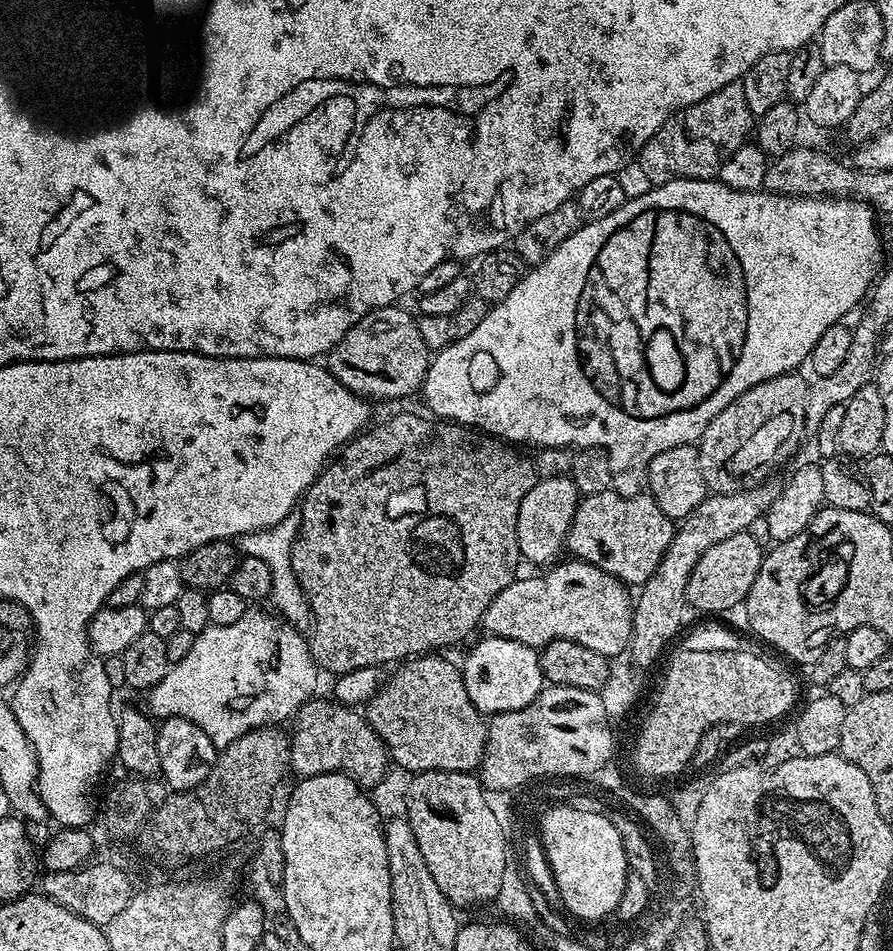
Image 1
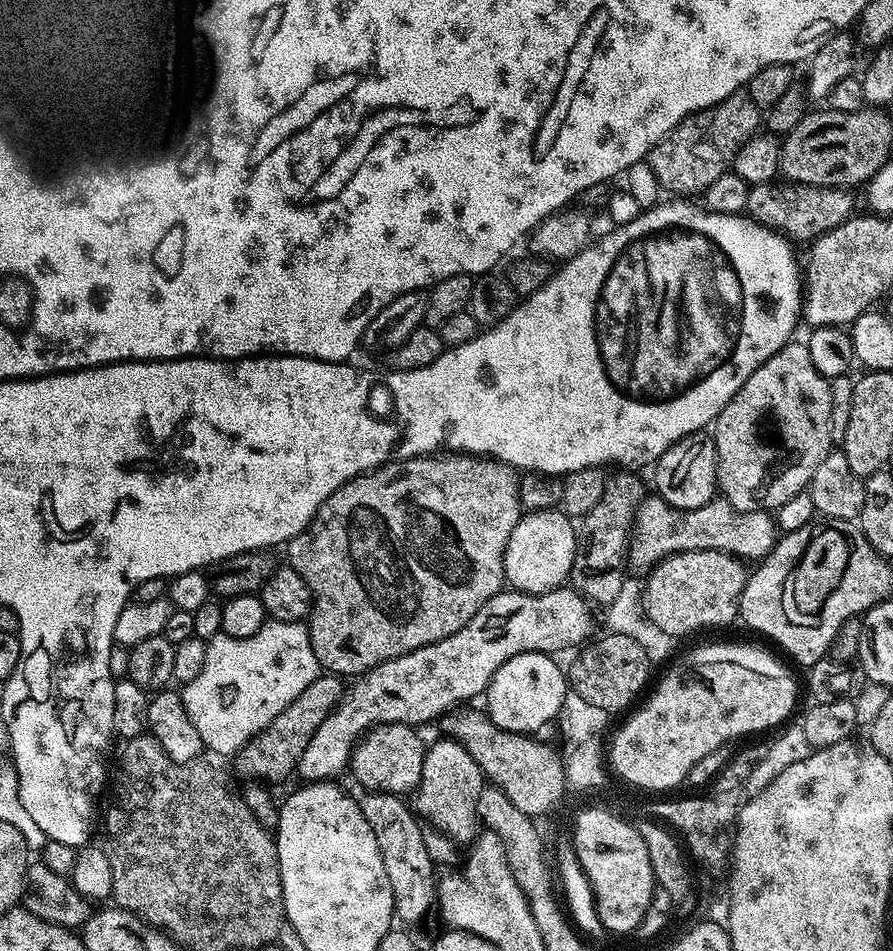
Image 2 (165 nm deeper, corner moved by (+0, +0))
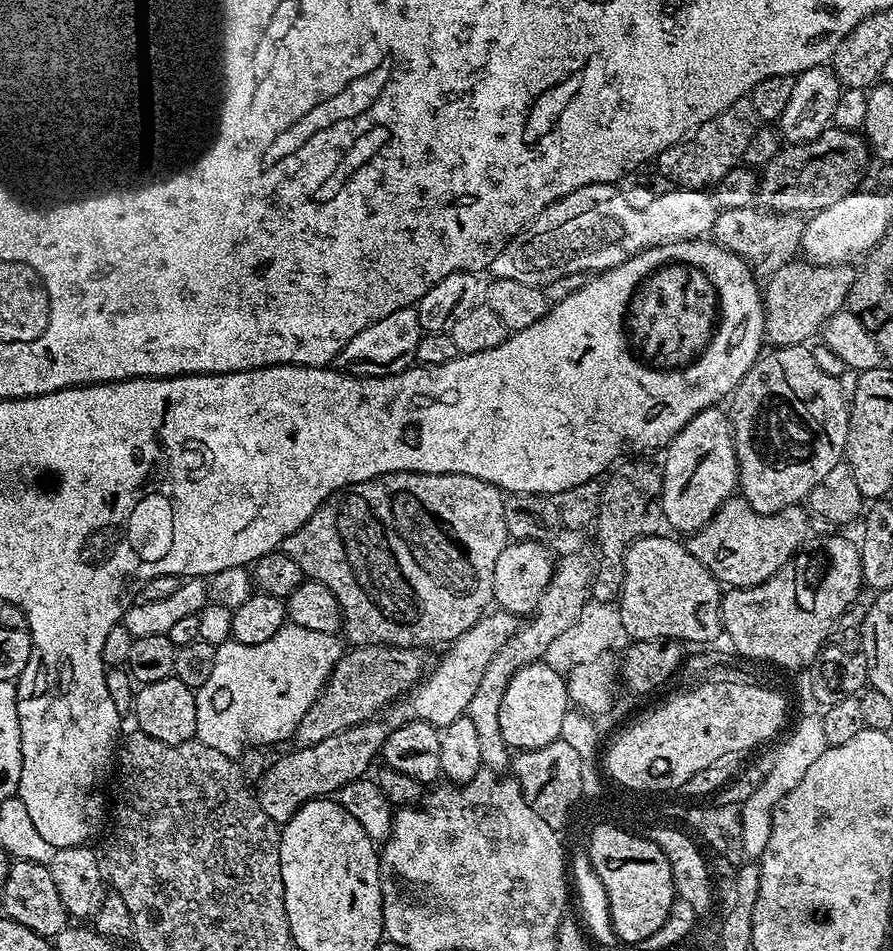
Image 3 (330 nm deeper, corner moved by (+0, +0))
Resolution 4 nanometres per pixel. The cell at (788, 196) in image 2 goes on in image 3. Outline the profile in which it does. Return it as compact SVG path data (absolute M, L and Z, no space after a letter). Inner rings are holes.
M756 206L722 210L711 235L724 248L738 253L762 278L772 276L795 259L801 249L805 219L799 213L777 213Z

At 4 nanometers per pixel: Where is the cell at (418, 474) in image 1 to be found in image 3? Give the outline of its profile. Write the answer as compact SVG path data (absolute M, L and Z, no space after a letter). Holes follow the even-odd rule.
M391 472L370 478L366 482L352 484L342 488L325 500L314 510L314 514L296 531L293 536L285 536L282 550L298 566L302 566L305 577L317 580L326 585L338 598L342 617L343 635L348 635L349 645L389 644L395 648L427 649L427 644L447 646L457 640L470 626L478 623L489 611L493 603L494 565L498 563L498 554L509 544L510 537L506 530L506 514L504 513L505 493L490 482L473 476L463 476L461 472Z

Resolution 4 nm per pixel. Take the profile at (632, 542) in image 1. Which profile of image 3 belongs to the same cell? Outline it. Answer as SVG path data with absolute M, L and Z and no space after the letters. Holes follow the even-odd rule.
M734 494L726 502L722 502L722 506L712 515L706 526L687 537L686 546L690 554L694 554L694 558L698 558L698 562L702 562L702 566L706 566L706 570L710 570L710 574L714 574L714 578L719 580L721 585L728 588L756 589L776 571L782 570L808 540L810 531L807 515L809 516L809 513L800 504L790 506L786 510L778 510L774 514L758 514L758 510L754 510L754 506L750 506L744 496Z

